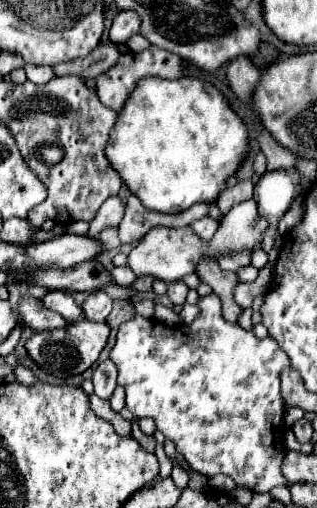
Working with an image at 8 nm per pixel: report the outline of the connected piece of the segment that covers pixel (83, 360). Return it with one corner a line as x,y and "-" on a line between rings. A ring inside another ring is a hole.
83,318
83,320
77,320
73,326
33,334
25,346
27,346
29,356
39,364
41,370
59,378
71,378
71,376
83,374
87,368
91,368
97,362
101,350
107,344
107,338
109,338
107,324
101,324
101,322
97,324

